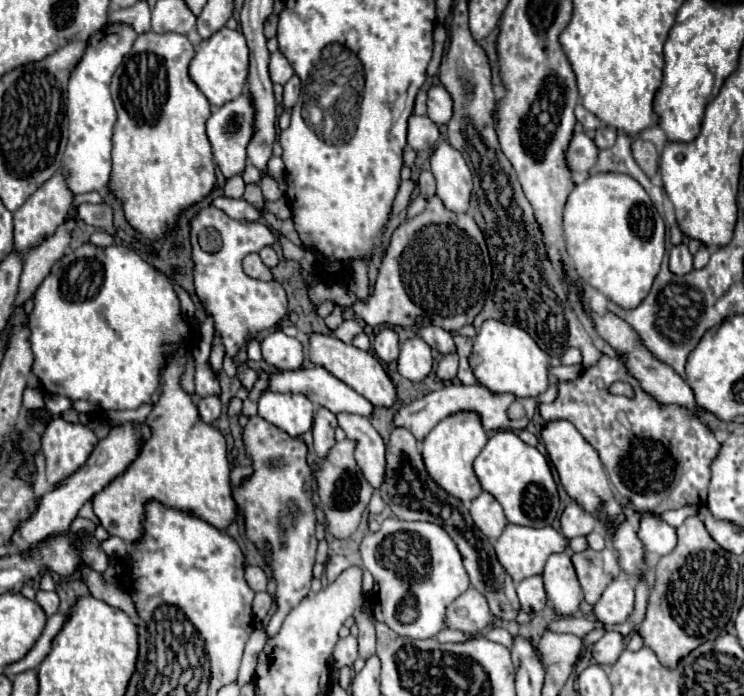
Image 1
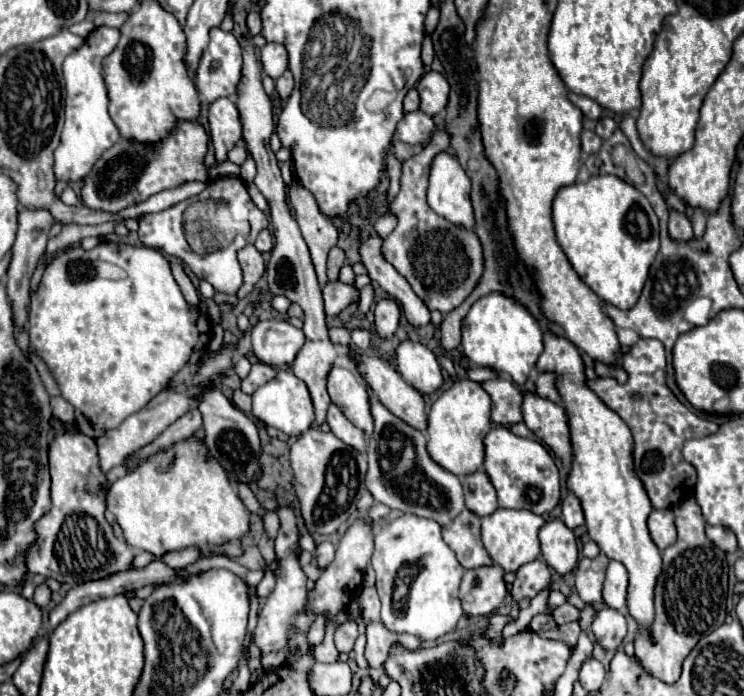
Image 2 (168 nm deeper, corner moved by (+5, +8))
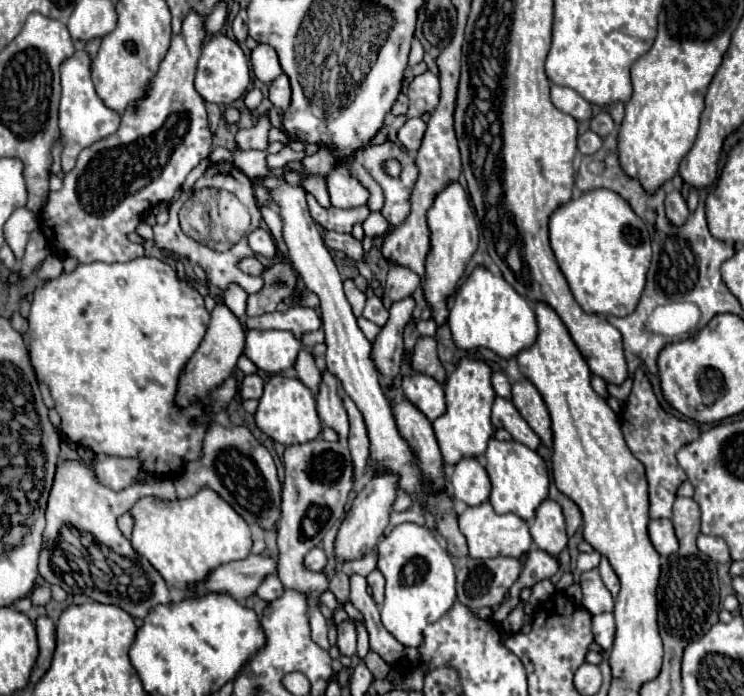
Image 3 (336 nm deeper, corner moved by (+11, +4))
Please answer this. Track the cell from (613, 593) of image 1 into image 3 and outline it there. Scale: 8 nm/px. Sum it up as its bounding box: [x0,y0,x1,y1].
[599,556,619,598]

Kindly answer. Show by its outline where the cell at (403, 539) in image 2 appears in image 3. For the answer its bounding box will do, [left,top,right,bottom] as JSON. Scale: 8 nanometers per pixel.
[377,524,455,646]

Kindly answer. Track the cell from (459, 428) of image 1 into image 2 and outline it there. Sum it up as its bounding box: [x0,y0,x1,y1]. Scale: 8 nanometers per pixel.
[427,378,491,476]

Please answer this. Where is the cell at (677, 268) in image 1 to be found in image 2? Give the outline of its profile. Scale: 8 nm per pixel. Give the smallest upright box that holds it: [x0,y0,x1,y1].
[669,210,693,240]

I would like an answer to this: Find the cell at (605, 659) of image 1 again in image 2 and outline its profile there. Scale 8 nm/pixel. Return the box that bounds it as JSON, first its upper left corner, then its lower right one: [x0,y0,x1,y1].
[591,606,627,650]

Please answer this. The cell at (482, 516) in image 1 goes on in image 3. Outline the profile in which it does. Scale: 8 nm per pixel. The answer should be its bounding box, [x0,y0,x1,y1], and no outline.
[451,458,491,506]

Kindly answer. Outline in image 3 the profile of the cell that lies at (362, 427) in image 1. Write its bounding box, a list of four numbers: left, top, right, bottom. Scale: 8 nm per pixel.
[317,370,349,442]

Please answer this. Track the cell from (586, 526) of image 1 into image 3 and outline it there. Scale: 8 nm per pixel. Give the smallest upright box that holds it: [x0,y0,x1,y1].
[559,496,581,536]

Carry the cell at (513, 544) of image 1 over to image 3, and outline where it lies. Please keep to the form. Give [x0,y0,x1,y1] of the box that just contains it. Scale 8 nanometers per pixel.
[459,502,531,560]

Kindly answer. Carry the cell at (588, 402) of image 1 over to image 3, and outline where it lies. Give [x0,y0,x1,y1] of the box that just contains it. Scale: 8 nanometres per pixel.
[621,364,701,518]

